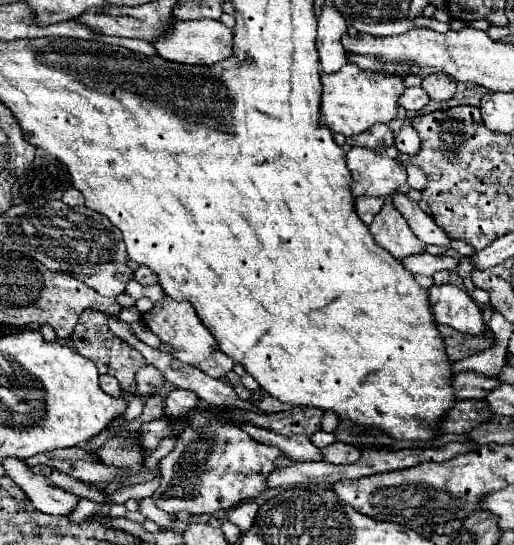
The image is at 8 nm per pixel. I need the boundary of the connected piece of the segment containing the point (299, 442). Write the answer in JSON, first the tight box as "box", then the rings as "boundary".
{"box":[240,422,322,462],"boundary":[[[248,422],[240,424],[240,428],[244,432],[248,432],[256,442],[280,448],[294,462],[310,462],[310,460],[316,462],[316,460],[322,460],[320,450],[306,436],[282,436],[282,434],[272,432],[272,430],[264,430],[264,428],[258,428],[254,424],[248,424]]]}

